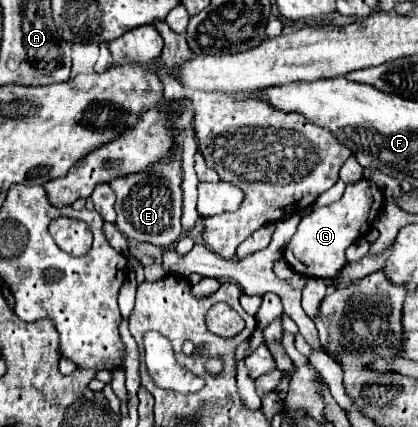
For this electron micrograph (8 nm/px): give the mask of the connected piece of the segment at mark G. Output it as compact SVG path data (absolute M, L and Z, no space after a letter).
M360 180L348 184L344 196L324 208L314 208L312 214L304 216L298 224L296 234L284 248L284 258L288 264L306 278L336 278L338 272L346 266L346 248L358 238L366 236L374 218L384 206L384 194L370 180Z

